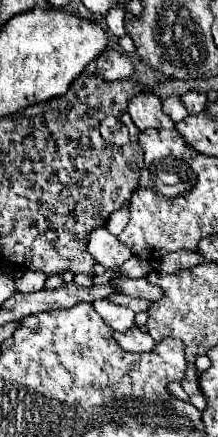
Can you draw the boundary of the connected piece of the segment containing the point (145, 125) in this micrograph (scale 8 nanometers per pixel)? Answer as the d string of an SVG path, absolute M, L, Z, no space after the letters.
M142 93L132 97L128 103L128 113L140 131L146 129L174 129L174 123L162 113L162 103L152 93Z

